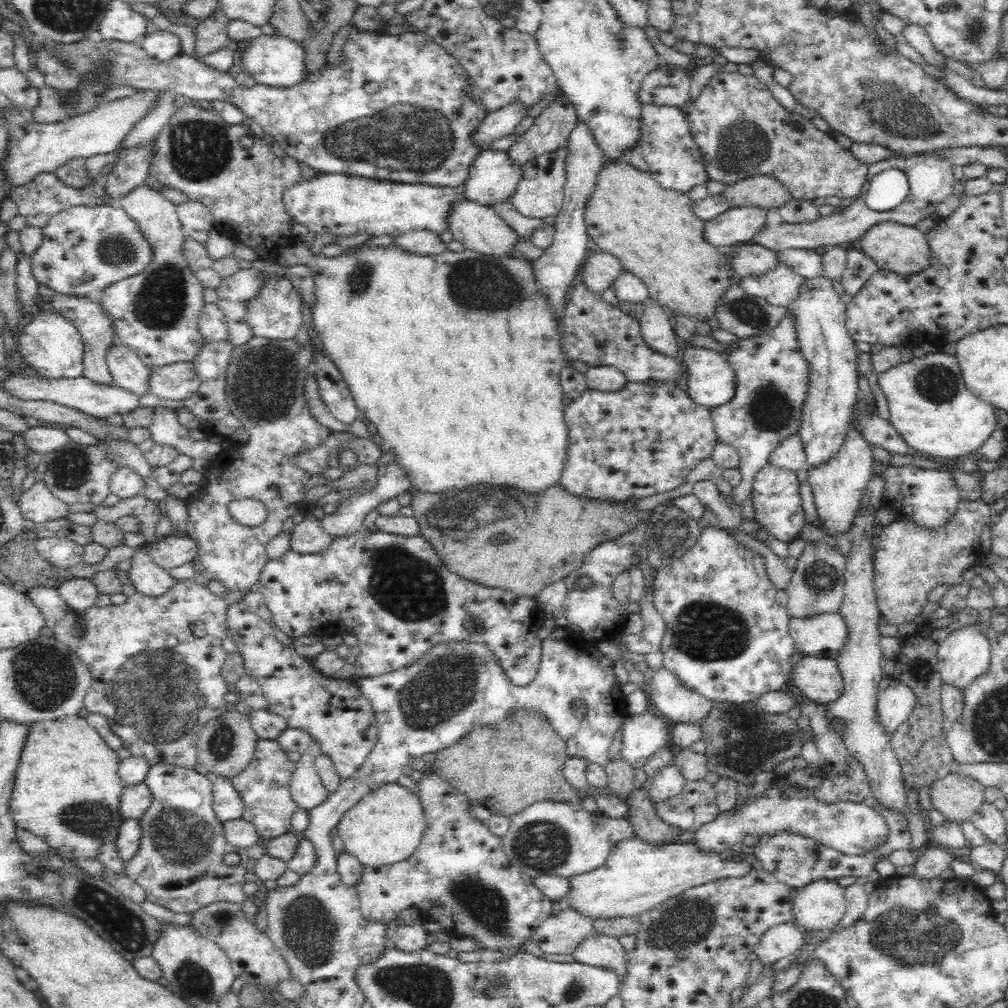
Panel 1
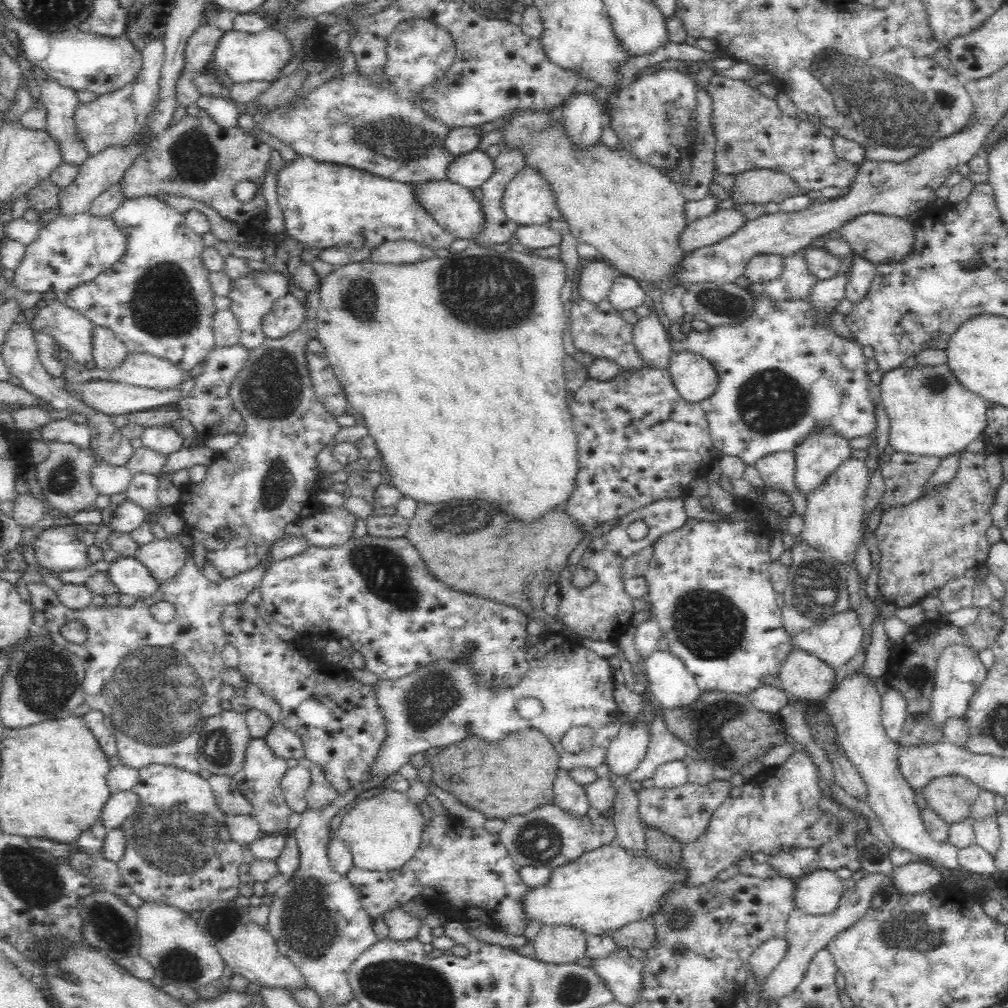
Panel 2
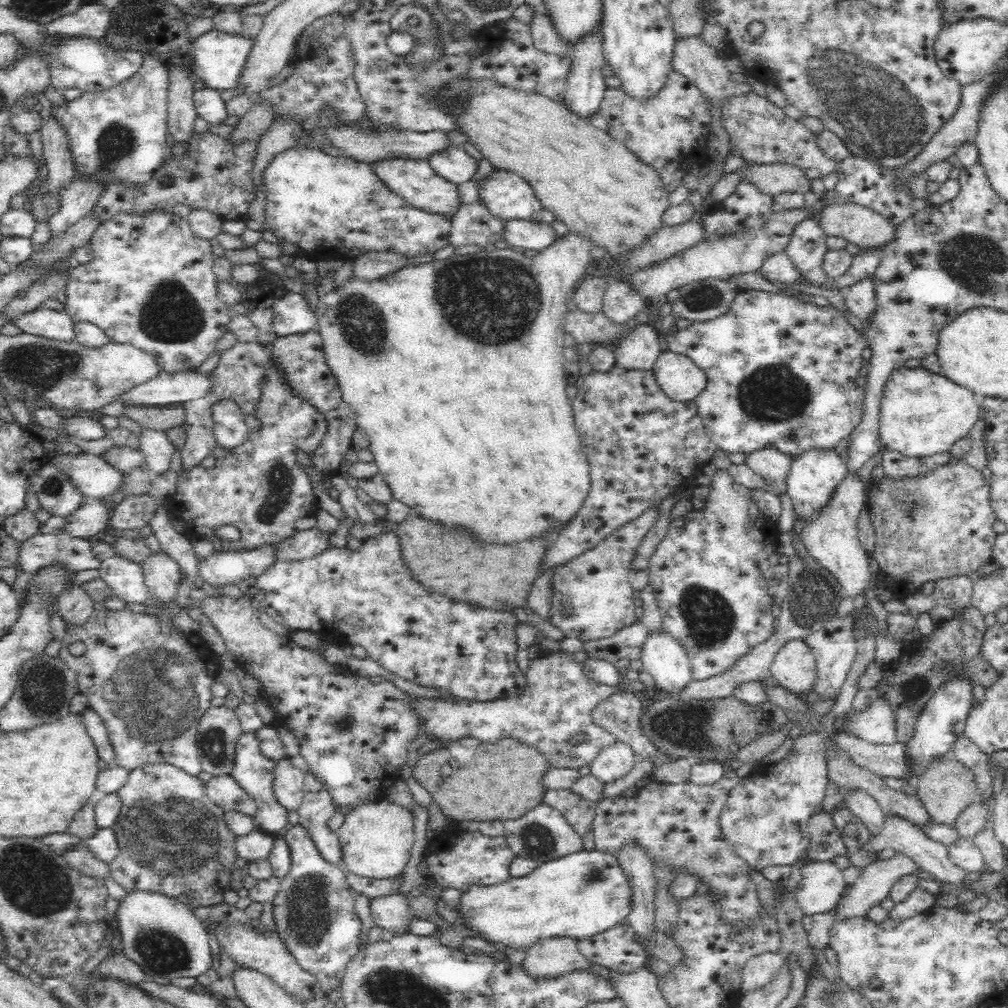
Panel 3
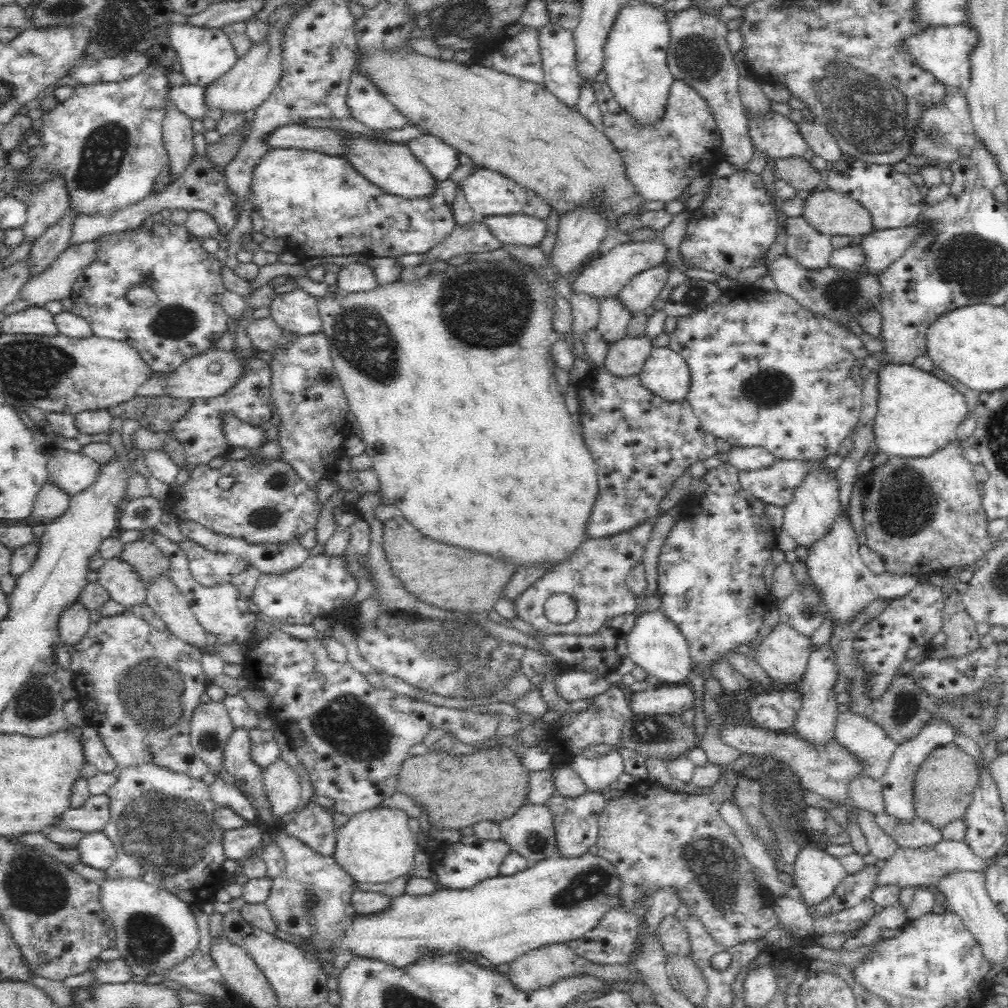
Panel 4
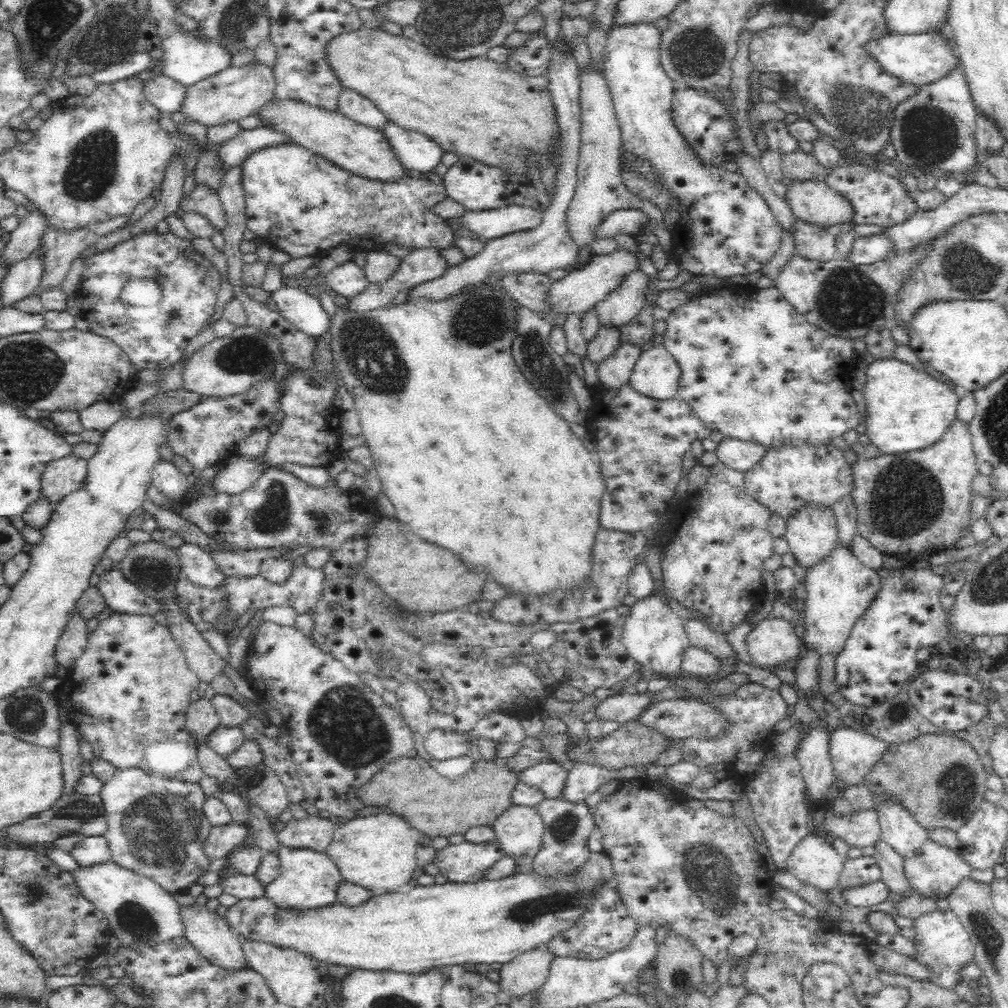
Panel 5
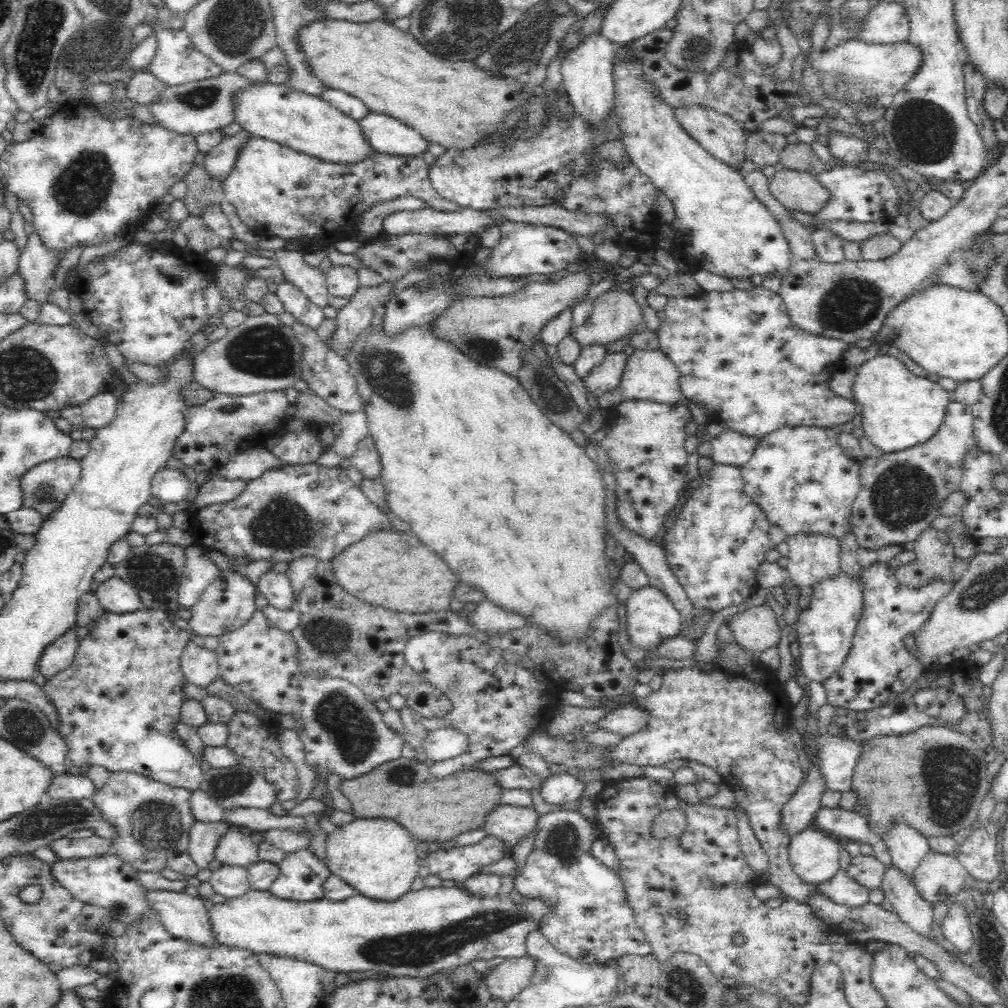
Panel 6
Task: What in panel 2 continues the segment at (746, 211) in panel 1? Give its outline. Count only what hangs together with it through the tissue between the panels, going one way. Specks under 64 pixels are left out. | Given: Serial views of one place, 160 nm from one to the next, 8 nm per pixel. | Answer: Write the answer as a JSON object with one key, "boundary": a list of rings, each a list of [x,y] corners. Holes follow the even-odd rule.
{"boundary":[[[721,209],[690,222],[682,234],[682,247],[688,251],[710,246],[736,234],[748,222],[740,209]]]}

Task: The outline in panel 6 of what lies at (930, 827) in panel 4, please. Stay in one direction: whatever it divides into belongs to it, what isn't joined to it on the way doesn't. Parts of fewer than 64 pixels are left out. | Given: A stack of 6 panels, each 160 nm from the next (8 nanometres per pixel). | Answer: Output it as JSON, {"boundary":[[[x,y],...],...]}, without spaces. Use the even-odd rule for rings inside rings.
{"boundary":[[[821,806],[813,819],[813,827],[819,831],[826,830],[830,834],[848,838],[850,842],[865,843],[874,848],[874,857],[885,867],[892,868],[891,855],[886,844],[878,834],[875,834],[867,824],[865,817],[852,809],[839,807],[827,808]]]}

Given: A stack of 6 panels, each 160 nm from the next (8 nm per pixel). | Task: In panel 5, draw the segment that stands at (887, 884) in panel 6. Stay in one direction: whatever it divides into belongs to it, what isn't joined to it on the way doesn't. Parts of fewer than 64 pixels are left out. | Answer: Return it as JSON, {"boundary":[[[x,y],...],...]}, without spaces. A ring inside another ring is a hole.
{"boundary":[[[884,840],[874,842],[874,858],[881,869],[881,879],[888,884],[891,892],[908,896],[913,890],[904,877],[903,858]]]}

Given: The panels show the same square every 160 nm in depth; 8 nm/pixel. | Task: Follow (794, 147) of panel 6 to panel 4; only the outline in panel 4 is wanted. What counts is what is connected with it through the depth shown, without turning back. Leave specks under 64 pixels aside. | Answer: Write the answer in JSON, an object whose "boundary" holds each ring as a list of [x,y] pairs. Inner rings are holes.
{"boundary":[[[783,158],[774,162],[774,178],[787,182],[796,190],[815,191],[823,186],[825,175],[802,158]]]}

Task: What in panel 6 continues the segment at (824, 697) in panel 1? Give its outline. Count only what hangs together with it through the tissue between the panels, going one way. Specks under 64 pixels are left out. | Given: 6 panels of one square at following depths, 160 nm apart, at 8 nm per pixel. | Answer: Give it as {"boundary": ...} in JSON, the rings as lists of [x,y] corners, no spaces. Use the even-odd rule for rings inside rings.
{"boundary":[[[764,603],[730,616],[726,626],[730,629],[734,642],[759,654],[770,646],[777,646],[782,621],[774,610]]]}

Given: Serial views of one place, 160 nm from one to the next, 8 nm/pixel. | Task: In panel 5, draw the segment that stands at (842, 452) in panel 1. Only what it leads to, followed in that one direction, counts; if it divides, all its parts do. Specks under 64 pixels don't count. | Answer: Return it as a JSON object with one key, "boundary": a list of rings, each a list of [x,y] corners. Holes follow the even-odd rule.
{"boundary":[[[837,539],[834,548],[806,571],[802,581],[808,597],[804,601],[804,644],[805,650],[814,649],[822,654],[828,651],[839,652],[850,634],[855,622],[870,608],[882,590],[882,576],[862,565],[850,546]]]}

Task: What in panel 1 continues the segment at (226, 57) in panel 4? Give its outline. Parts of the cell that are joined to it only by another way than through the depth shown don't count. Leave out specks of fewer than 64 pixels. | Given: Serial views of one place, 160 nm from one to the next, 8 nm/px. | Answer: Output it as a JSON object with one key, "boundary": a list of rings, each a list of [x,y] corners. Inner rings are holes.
{"boundary":[[[267,33],[247,42],[249,44],[247,49],[236,53],[237,62],[252,72],[258,84],[286,89],[301,85],[309,76],[306,69],[306,55],[301,43],[278,34],[270,36]]]}

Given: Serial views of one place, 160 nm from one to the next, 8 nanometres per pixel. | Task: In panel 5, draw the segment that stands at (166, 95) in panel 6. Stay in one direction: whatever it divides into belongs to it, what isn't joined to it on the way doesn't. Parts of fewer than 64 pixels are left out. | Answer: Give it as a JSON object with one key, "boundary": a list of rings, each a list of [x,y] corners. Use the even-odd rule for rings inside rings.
{"boundary":[[[258,60],[244,66],[231,64],[222,72],[189,86],[184,106],[180,112],[189,121],[204,127],[239,121],[256,114],[262,106],[270,103],[273,100],[276,85],[274,69],[268,64],[260,63]]]}

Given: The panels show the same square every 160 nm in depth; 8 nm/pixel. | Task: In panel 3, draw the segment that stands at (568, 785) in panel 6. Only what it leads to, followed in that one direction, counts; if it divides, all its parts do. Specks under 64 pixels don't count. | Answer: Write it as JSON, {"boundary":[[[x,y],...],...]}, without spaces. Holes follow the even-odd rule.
{"boundary":[[[616,740],[599,750],[598,756],[589,765],[590,774],[609,783],[628,774],[635,761],[636,753],[629,743]]]}

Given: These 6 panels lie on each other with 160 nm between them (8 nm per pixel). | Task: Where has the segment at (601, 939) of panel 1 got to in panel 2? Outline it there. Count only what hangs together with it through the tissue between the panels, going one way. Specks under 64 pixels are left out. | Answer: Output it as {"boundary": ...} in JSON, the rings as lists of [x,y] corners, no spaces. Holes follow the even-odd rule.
{"boundary":[[[618,947],[603,957],[590,957],[592,967],[613,992],[616,1002],[628,1007],[637,1001],[641,981],[641,960]]]}

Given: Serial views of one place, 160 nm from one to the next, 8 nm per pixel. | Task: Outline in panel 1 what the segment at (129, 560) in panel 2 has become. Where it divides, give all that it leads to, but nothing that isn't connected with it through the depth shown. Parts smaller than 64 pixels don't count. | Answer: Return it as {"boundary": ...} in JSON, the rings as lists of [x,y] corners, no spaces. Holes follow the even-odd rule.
{"boundary":[[[146,545],[135,548],[128,578],[136,591],[153,597],[166,594],[177,582],[177,578],[170,574],[170,570],[162,568],[154,562]]]}

